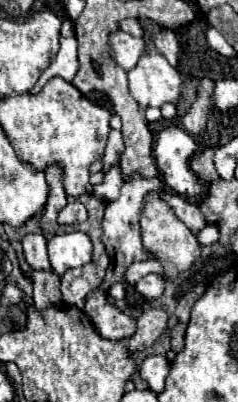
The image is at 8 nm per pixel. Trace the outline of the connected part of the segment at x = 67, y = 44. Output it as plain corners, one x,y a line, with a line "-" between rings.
59,38
59,52
53,58
53,62
43,70
41,78
37,80
37,84
33,86
31,94
37,94
47,80
51,80
53,76
63,78
65,82
71,82
79,70
79,62
77,62
77,42
75,38

